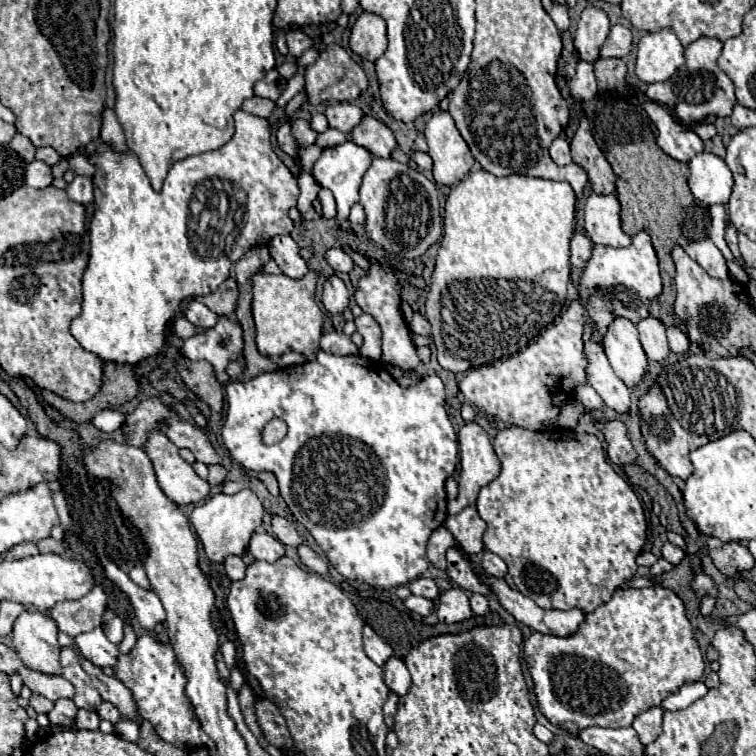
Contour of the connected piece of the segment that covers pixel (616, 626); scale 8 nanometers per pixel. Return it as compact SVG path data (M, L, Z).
M658 585L614 591L610 601L588 613L586 621L570 637L532 633L524 641L524 661L534 681L538 709L552 725L566 729L574 737L586 727L630 727L640 713L658 707L668 695L678 693L682 685L704 675L704 657L686 619L684 603L674 591Z

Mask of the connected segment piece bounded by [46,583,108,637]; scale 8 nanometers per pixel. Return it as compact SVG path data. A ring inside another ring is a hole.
M94 585L88 595L76 601L60 601L60 605L54 605L46 611L52 621L56 621L58 631L76 637L80 633L92 631L100 627L102 613L108 605L108 593L102 585Z

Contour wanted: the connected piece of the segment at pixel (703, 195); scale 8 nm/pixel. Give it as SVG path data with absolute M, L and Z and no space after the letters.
M702 151L688 161L688 169L688 185L696 199L700 199L704 205L728 203L734 181L724 159L716 157L710 151Z

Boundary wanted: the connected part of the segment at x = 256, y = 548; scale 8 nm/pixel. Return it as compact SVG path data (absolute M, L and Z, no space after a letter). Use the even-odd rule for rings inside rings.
M256 531L250 539L250 553L254 555L254 559L274 563L284 555L284 545L276 537L272 537L270 533Z

